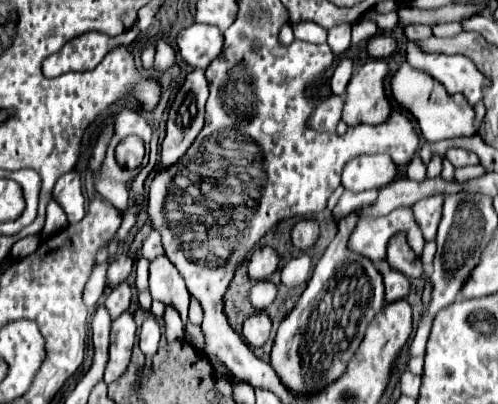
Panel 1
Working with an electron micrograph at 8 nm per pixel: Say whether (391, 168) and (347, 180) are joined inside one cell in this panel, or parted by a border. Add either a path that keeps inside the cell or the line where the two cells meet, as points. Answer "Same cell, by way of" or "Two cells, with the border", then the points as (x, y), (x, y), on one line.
Same cell, by way of (356, 172)

